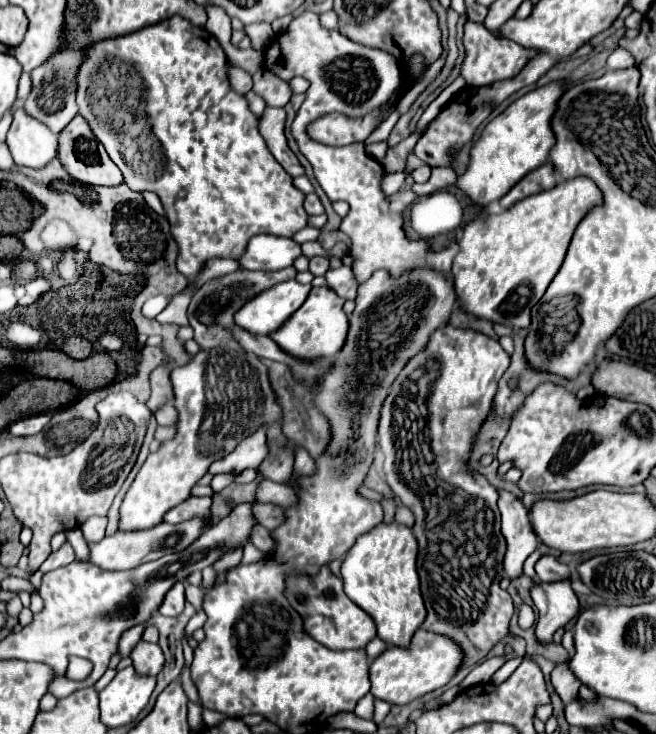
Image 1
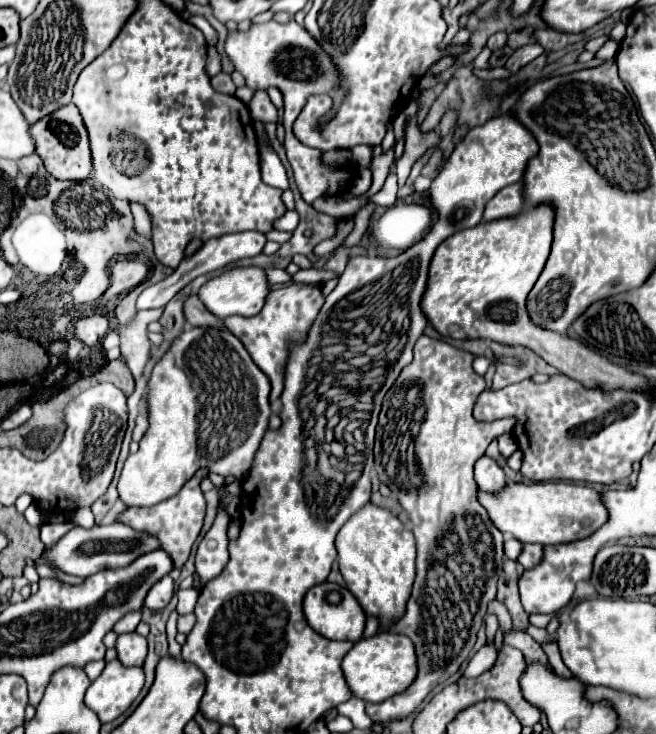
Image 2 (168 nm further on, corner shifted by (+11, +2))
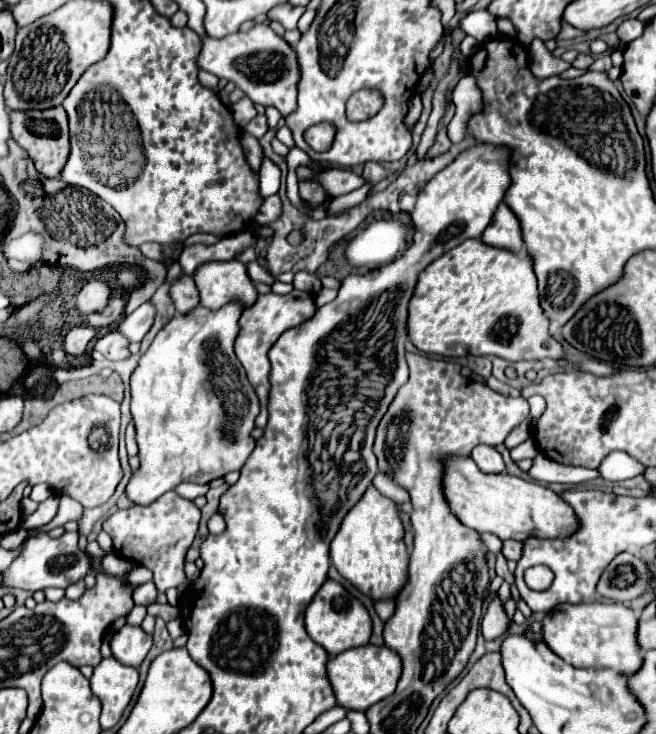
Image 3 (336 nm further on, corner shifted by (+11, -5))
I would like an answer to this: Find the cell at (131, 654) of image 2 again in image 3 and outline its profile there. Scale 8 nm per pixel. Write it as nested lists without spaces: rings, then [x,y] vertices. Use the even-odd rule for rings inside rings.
[[[124,625],[112,639],[110,643],[112,647],[112,655],[130,667],[140,667],[140,663],[144,661],[146,653],[152,647],[152,637],[146,635],[142,631],[142,627],[132,627],[132,625]]]

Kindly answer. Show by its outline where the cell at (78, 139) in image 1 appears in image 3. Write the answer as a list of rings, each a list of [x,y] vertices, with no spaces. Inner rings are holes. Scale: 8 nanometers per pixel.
[[[52,107],[46,111],[12,111],[12,137],[14,141],[26,149],[34,167],[48,179],[60,177],[68,155],[70,155],[70,131],[68,131],[68,115],[64,107]]]

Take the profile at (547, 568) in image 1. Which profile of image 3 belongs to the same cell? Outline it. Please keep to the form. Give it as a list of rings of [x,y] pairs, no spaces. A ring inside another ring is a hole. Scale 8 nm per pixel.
[[[504,541],[504,549],[502,549],[502,553],[504,553],[504,557],[506,559],[512,559],[512,561],[520,561],[520,557],[522,557],[522,543],[520,541]]]

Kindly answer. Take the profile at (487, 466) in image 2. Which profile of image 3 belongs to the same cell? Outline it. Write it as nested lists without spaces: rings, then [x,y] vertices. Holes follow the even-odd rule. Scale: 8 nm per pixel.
[[[476,447],[470,455],[482,473],[504,473],[504,461],[494,447]]]

